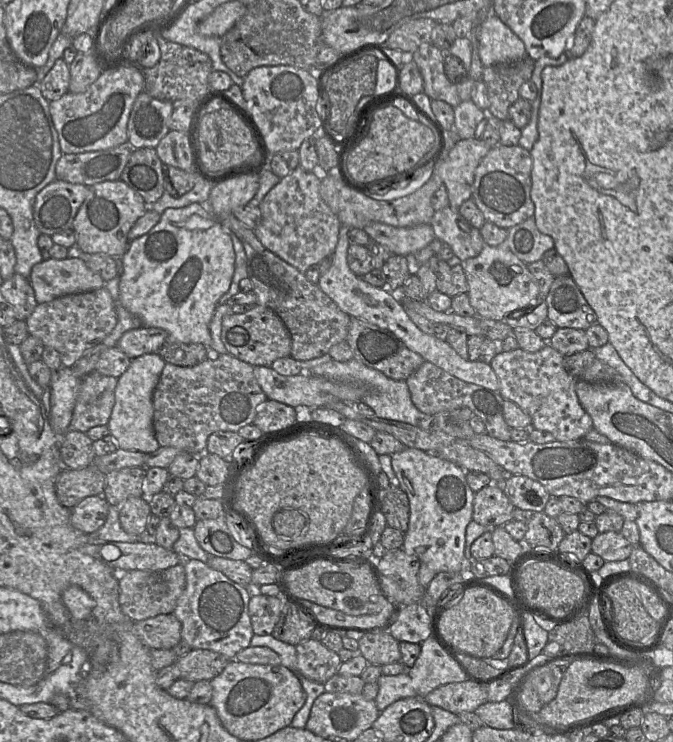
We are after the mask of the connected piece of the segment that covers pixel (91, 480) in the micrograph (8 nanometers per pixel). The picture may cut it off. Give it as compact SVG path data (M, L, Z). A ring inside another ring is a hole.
M93 464L78 470L63 469L56 480L59 502L72 509L83 499L104 494L106 475Z

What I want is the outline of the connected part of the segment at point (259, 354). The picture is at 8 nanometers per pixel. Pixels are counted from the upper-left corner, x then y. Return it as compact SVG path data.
M256 305L243 314L227 314L222 319L221 340L227 353L252 366L270 366L279 358L291 354L291 336L279 318L271 309Z

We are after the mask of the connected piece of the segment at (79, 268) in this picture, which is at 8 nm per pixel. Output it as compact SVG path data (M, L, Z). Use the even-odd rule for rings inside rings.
M48 258L35 264L30 283L38 304L55 298L83 293L104 286L102 277L88 268L83 258Z

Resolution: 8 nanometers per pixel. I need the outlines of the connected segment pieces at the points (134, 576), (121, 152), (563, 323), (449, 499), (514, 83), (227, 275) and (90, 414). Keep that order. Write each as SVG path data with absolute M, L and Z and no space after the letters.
M183 563L157 571L118 571L120 596L123 613L133 622L139 622L161 614L171 614L186 587L186 572Z
M125 143L106 150L63 153L56 164L56 179L88 187L106 180L118 180L133 149Z
M569 274L554 278L545 300L547 318L557 328L586 330L598 323L596 313Z
M406 447L392 456L392 467L398 479L399 487L406 493L410 504L408 529L404 533L402 549L416 556L421 564L426 564L435 573L466 571L464 556L466 528L472 521L475 492L466 481L466 471L453 462L416 448Z
M529 56L484 67L482 81L489 95L488 115L501 121L509 119L509 108L518 99L523 83L531 80L535 60Z
M195 202L185 207L166 209L148 233L129 243L122 262L120 301L126 310L140 319L142 327L165 330L168 334L166 343L203 344L209 359L221 355L210 348L209 324L219 299L230 288L235 270L235 252L227 230L206 204Z
M96 371L83 376L69 430L86 433L93 427L107 425L115 403L117 382L118 378Z

